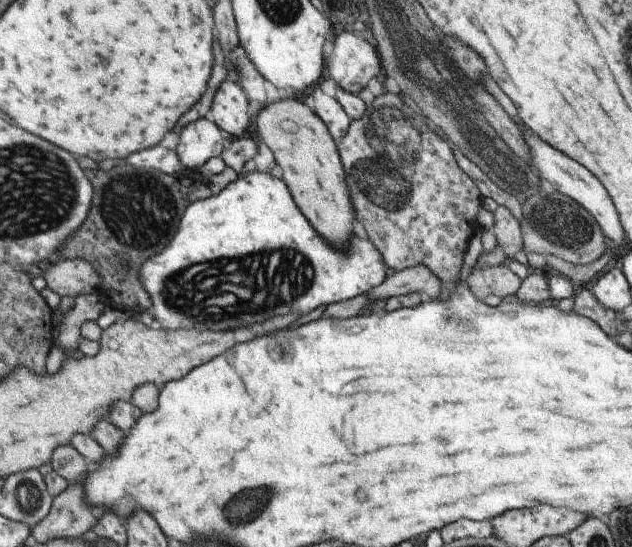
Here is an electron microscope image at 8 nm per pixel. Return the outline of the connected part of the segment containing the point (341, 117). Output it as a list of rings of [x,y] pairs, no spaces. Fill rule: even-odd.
[[[320,86],[312,90],[311,95],[314,100],[312,110],[322,120],[333,140],[337,142],[346,134],[351,121],[349,116],[342,110],[342,106],[334,97],[322,92]]]

